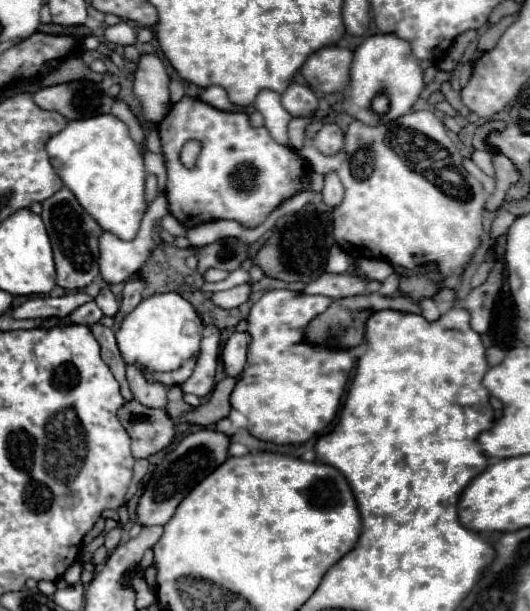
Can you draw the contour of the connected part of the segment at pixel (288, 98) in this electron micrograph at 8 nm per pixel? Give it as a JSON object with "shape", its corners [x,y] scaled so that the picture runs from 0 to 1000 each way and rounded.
{"shape":[[[549,134],[534,151],[534,173],[549,190],[587,190],[598,180],[598,157],[583,141]]]}

